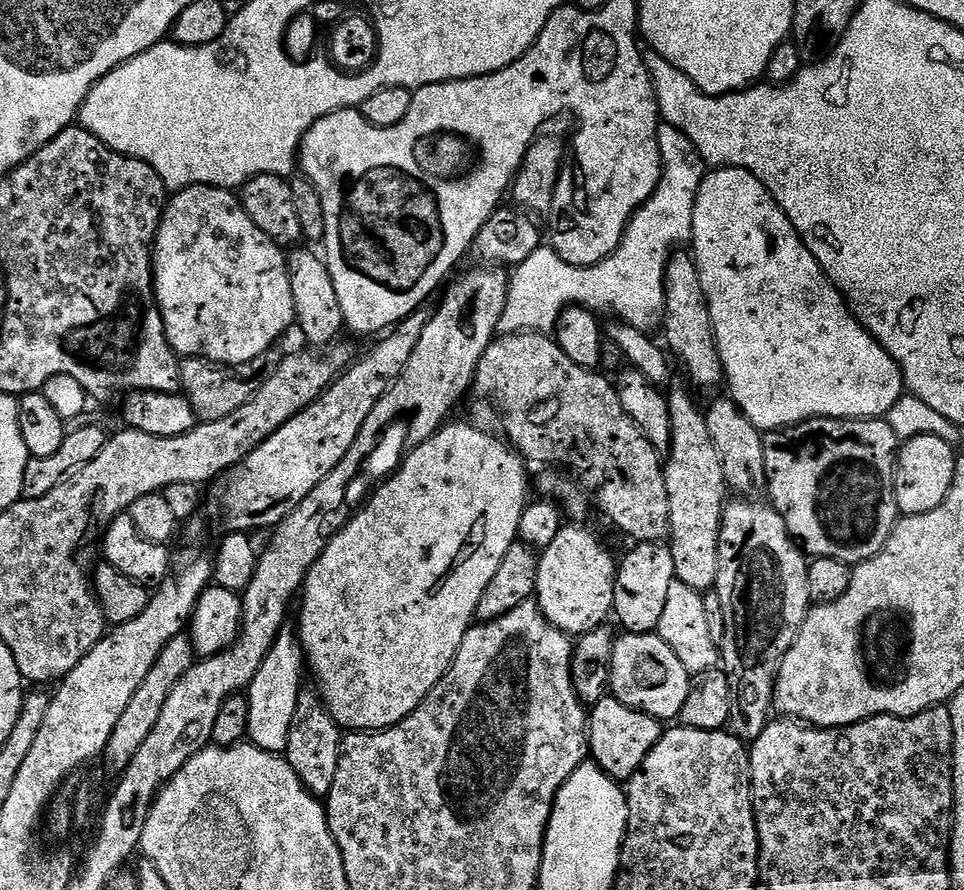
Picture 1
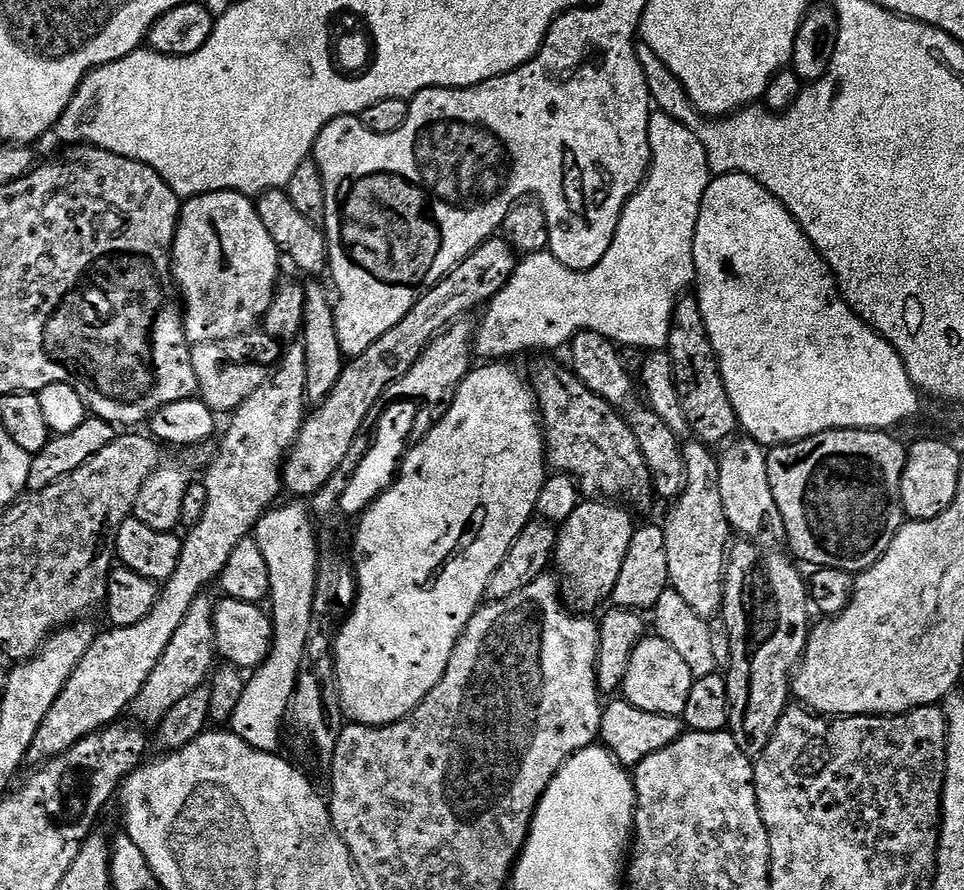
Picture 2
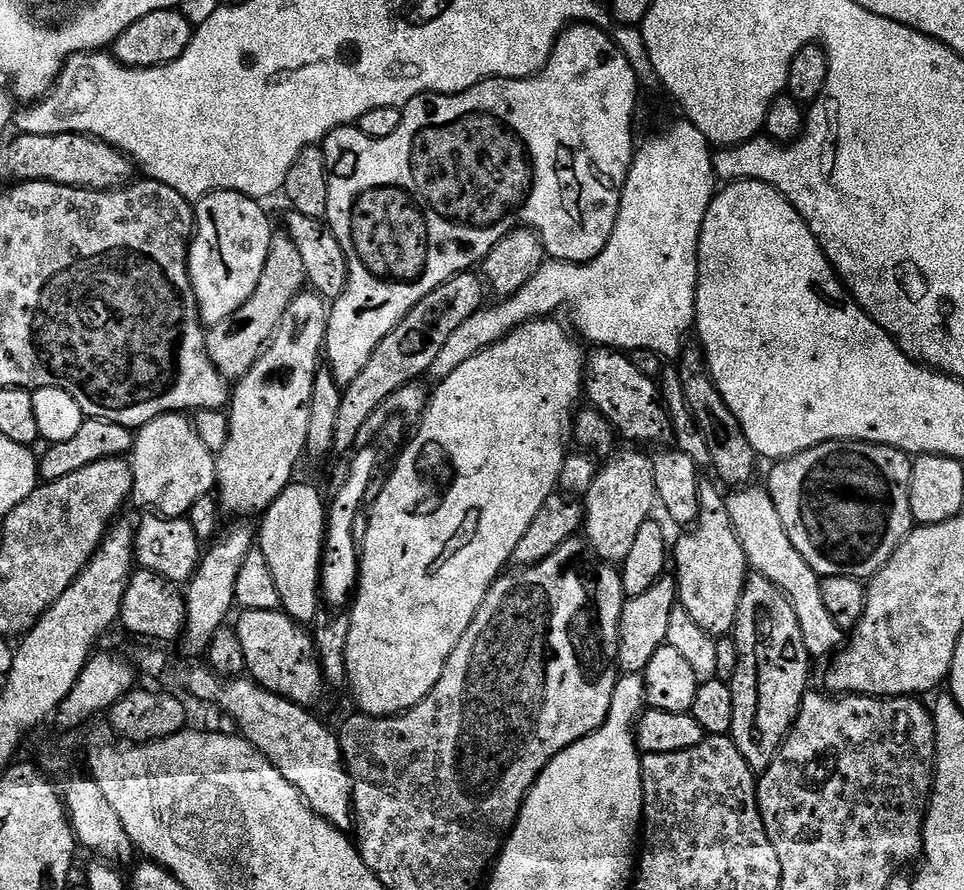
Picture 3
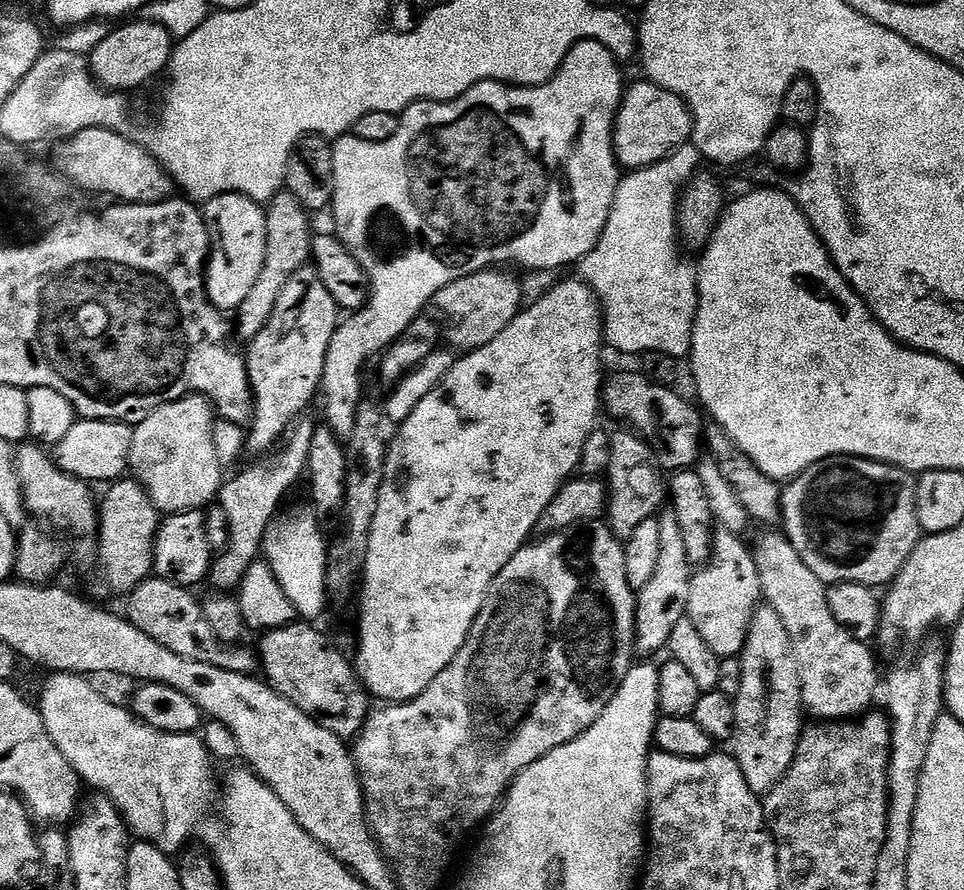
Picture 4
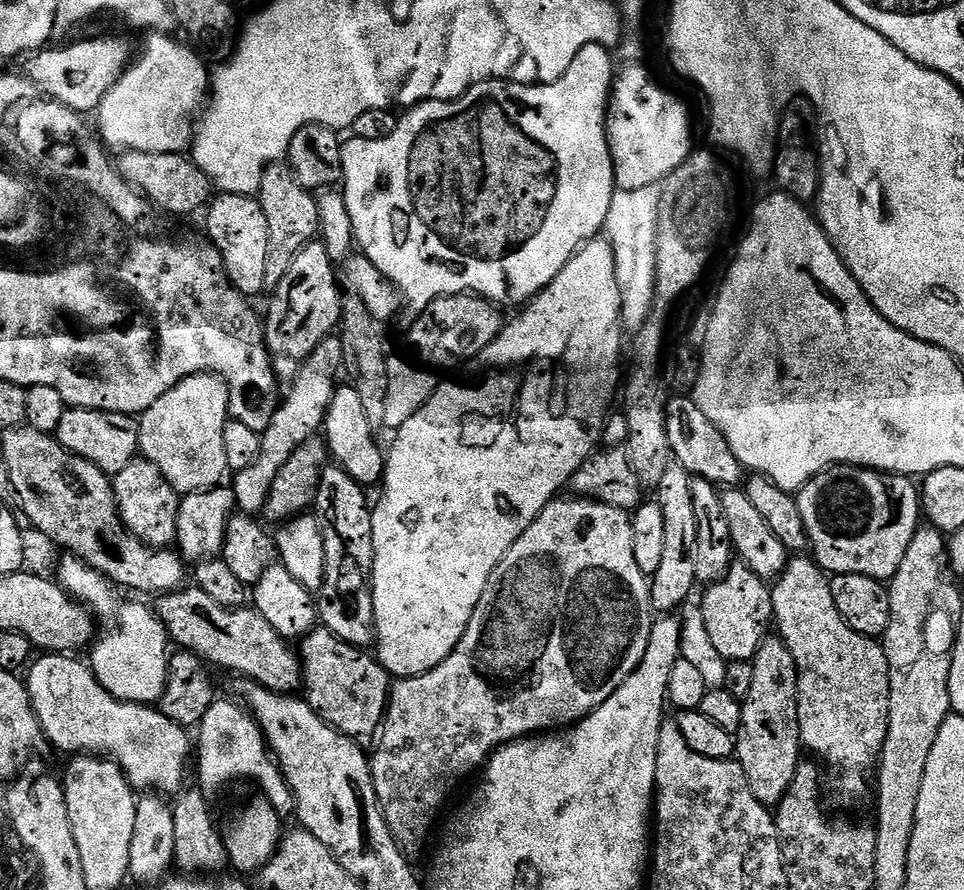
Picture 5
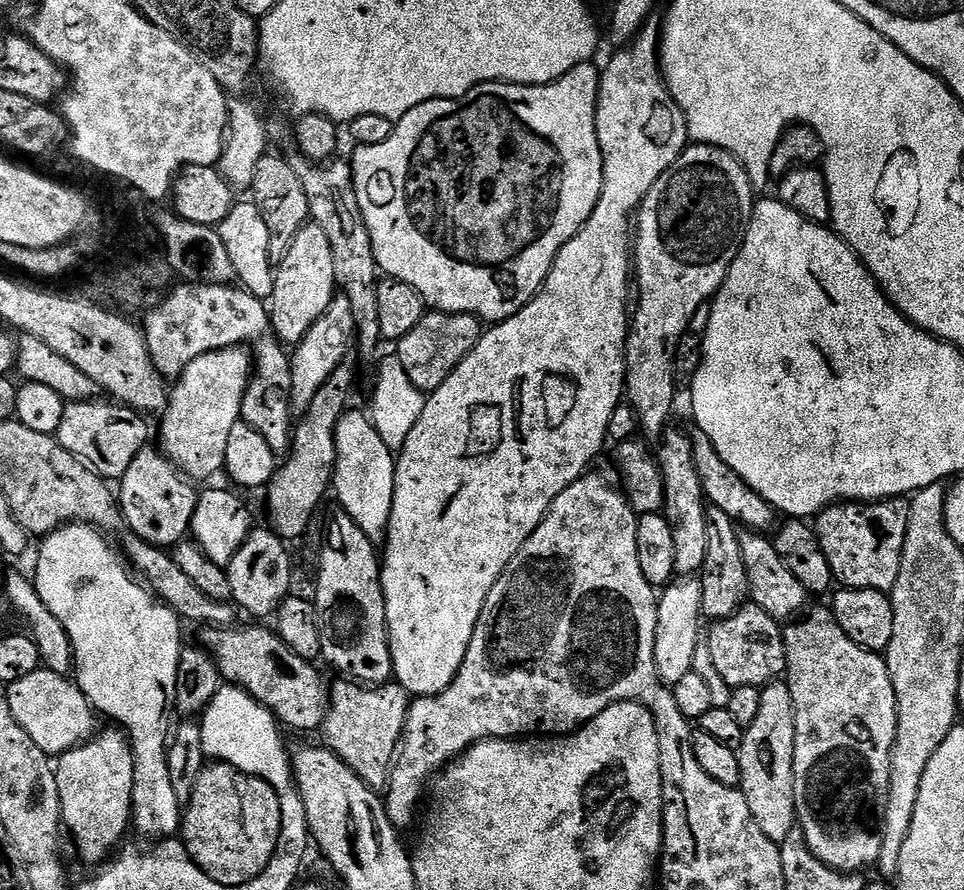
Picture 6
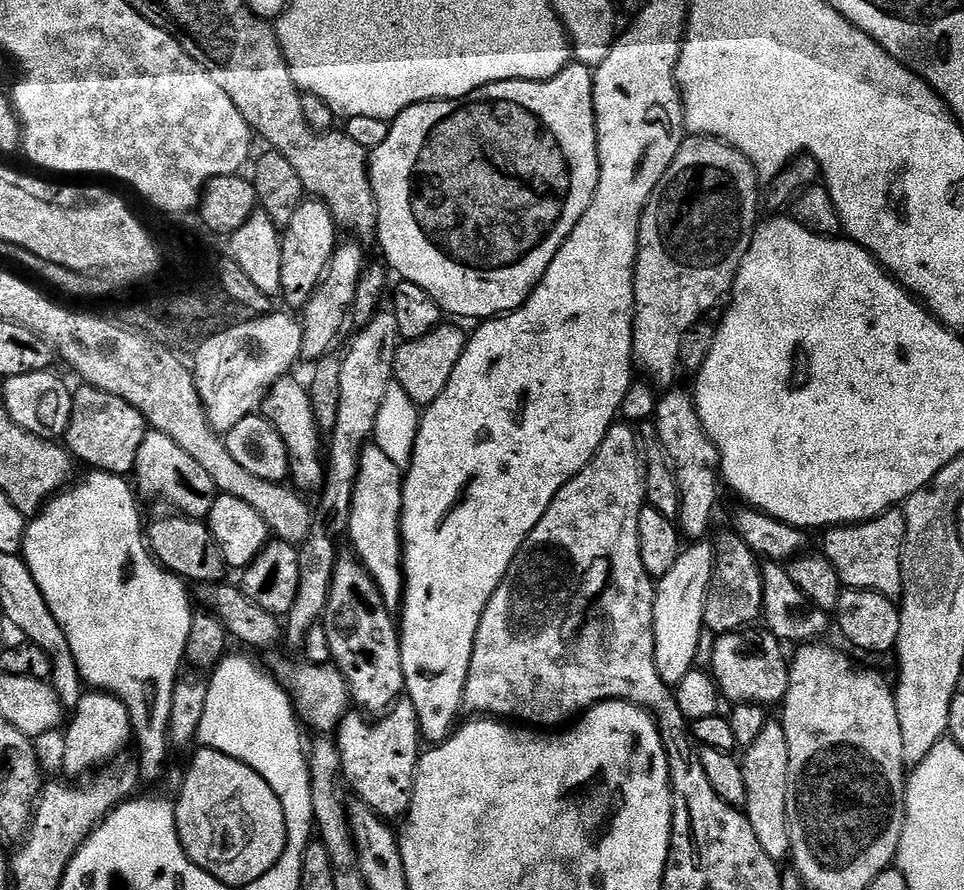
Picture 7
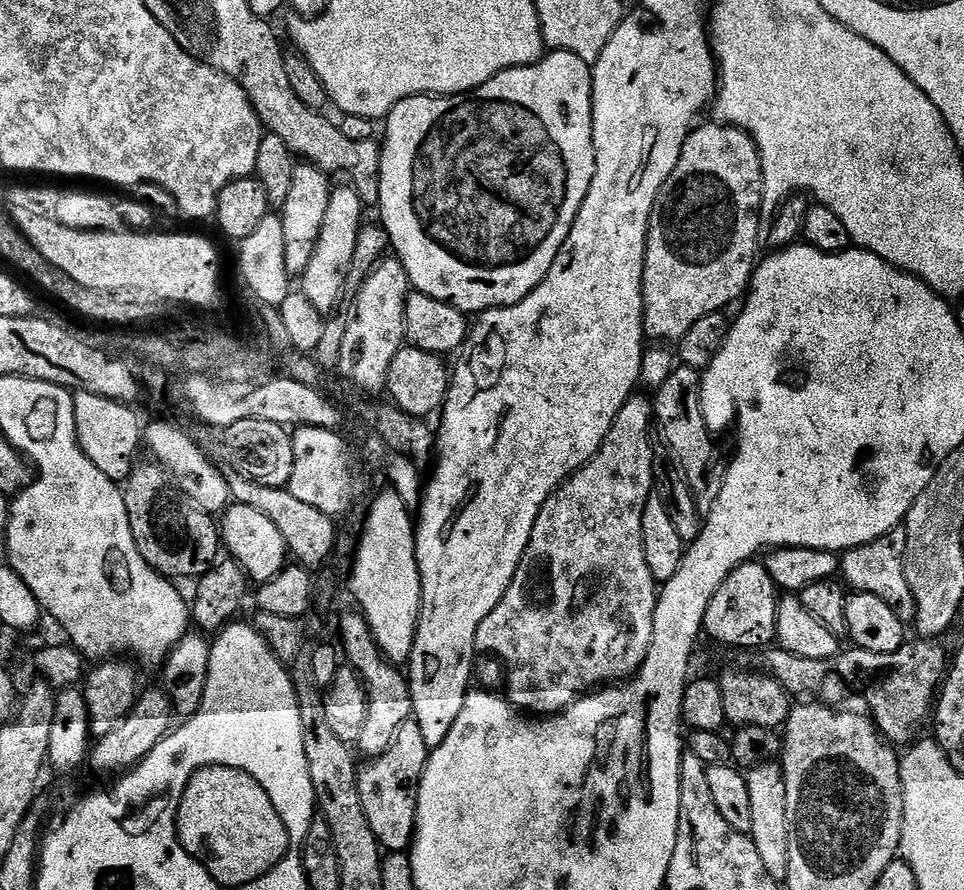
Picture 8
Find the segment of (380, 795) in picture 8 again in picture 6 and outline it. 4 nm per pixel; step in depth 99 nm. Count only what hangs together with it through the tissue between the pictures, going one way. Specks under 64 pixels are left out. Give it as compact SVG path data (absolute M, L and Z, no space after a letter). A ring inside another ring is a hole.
M340 678L337 681L337 684L333 683L330 688L328 713L322 729L323 743L335 756L342 758L342 762L346 762L346 766L350 766L350 770L354 770L356 776L362 778L362 782L366 782L366 786L377 790L387 789L388 779L400 746L400 736L404 733L404 723L408 717L410 693L401 684L395 682L371 688L347 678Z

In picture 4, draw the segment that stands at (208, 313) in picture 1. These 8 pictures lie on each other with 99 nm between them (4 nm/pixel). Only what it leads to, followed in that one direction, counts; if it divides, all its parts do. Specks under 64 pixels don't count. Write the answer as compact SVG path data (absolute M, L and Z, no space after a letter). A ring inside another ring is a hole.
M227 192L207 201L206 216L214 225L218 243L208 261L206 283L208 296L221 310L239 310L254 290L258 274L262 274L268 246L268 214L257 201L237 192Z

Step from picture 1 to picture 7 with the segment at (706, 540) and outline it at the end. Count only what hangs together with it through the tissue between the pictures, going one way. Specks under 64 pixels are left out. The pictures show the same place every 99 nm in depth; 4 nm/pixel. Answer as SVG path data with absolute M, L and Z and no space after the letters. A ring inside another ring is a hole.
M761 630L757 636L739 632L725 632L715 637L716 645L712 648L712 665L710 671L716 679L723 699L729 705L768 704L779 705L788 689L789 657L784 657L785 645L775 640L771 632Z

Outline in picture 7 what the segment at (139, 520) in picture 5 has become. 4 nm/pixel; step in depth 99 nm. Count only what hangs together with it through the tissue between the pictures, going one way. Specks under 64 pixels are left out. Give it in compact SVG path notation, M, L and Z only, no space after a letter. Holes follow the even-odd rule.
M149 430L146 438L142 438L135 476L134 484L141 497L161 496L166 503L177 508L173 509L181 517L189 520L203 521L210 514L218 495L210 474L206 474L206 470L202 470L202 466L198 466L198 462L194 462L194 458L190 458L190 454L186 454L178 442L174 442L174 438L166 438L166 434L155 430Z

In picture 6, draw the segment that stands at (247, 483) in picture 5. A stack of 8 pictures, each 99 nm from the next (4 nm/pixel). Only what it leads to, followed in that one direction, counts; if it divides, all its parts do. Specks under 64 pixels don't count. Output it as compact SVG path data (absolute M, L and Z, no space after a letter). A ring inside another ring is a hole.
M338 294L332 299L330 306L326 306L326 314L322 314L322 318L318 318L318 322L310 326L306 338L302 338L291 353L290 394L293 413L303 414L307 410L314 394L325 386L327 379L338 369L339 363L350 353L355 338L356 327L354 314L350 310L350 298Z

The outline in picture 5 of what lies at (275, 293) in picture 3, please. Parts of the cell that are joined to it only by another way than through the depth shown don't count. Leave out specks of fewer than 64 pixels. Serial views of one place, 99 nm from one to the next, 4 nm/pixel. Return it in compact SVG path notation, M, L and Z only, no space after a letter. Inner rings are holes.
M270 166L264 171L258 199L266 214L266 226L270 226L270 242L266 254L266 285L275 286L282 282L296 255L319 237L320 206L317 197L304 188L302 182L298 182L292 169L287 166Z

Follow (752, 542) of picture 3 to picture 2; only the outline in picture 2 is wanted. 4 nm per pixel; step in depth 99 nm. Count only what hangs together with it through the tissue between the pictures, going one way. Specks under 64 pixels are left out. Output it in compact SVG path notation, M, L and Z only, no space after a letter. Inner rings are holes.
M736 438L727 445L726 451L719 455L720 469L718 470L718 490L722 490L722 510L726 510L728 527L733 533L741 532L741 537L756 542L767 532L783 533L784 523L780 517L778 506L774 502L774 490L770 490L770 474L768 473L768 452L765 445L751 438Z

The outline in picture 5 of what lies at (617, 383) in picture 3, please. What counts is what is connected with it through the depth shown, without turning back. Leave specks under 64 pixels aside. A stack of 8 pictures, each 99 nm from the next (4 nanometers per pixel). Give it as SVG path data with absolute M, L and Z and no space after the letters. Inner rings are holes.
M673 395L667 401L664 417L675 463L681 464L689 476L705 480L724 490L736 490L745 483L746 469L738 462L734 450L730 450L730 442L726 442L722 430L718 430L718 426L714 426L714 422L710 422L710 418L702 414L691 395Z

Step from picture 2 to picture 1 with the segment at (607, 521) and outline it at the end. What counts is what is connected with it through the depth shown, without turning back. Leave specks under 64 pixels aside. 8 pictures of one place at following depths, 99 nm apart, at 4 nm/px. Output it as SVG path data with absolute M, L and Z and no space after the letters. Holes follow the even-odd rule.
M572 524L560 529L554 542L546 546L539 553L540 565L538 566L538 586L536 587L535 601L540 605L542 614L558 630L568 633L569 637L578 638L584 632L595 628L605 627L607 616L613 615L614 586L618 571L617 557L612 557L612 552L588 528L579 528Z

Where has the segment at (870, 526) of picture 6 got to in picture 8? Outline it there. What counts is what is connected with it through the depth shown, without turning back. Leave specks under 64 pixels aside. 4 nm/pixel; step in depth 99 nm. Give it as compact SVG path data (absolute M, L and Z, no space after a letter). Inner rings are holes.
M898 527L874 542L866 542L866 546L858 546L843 553L840 556L839 575L852 592L865 592L882 598L882 602L886 602L886 606L893 608L900 621L908 626L915 621L916 603L914 594L910 590L910 582L906 582L905 554L906 534L903 527Z

